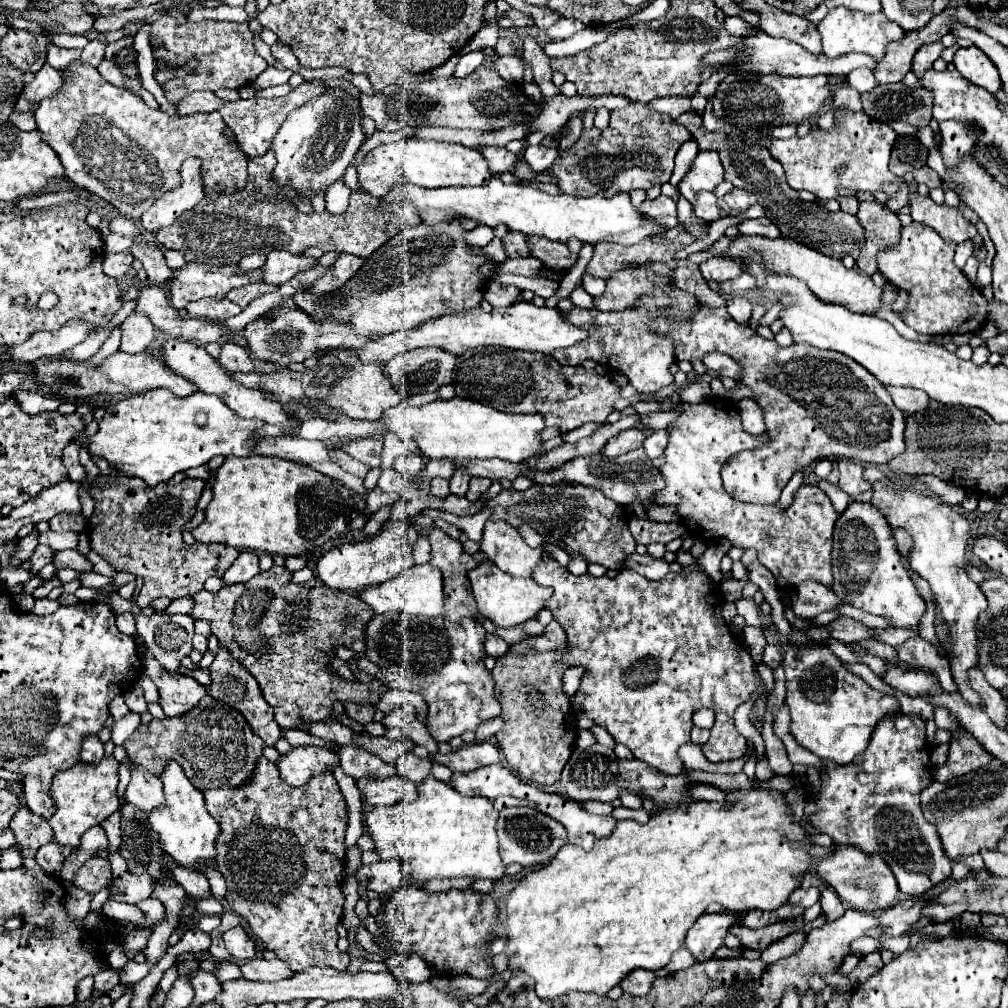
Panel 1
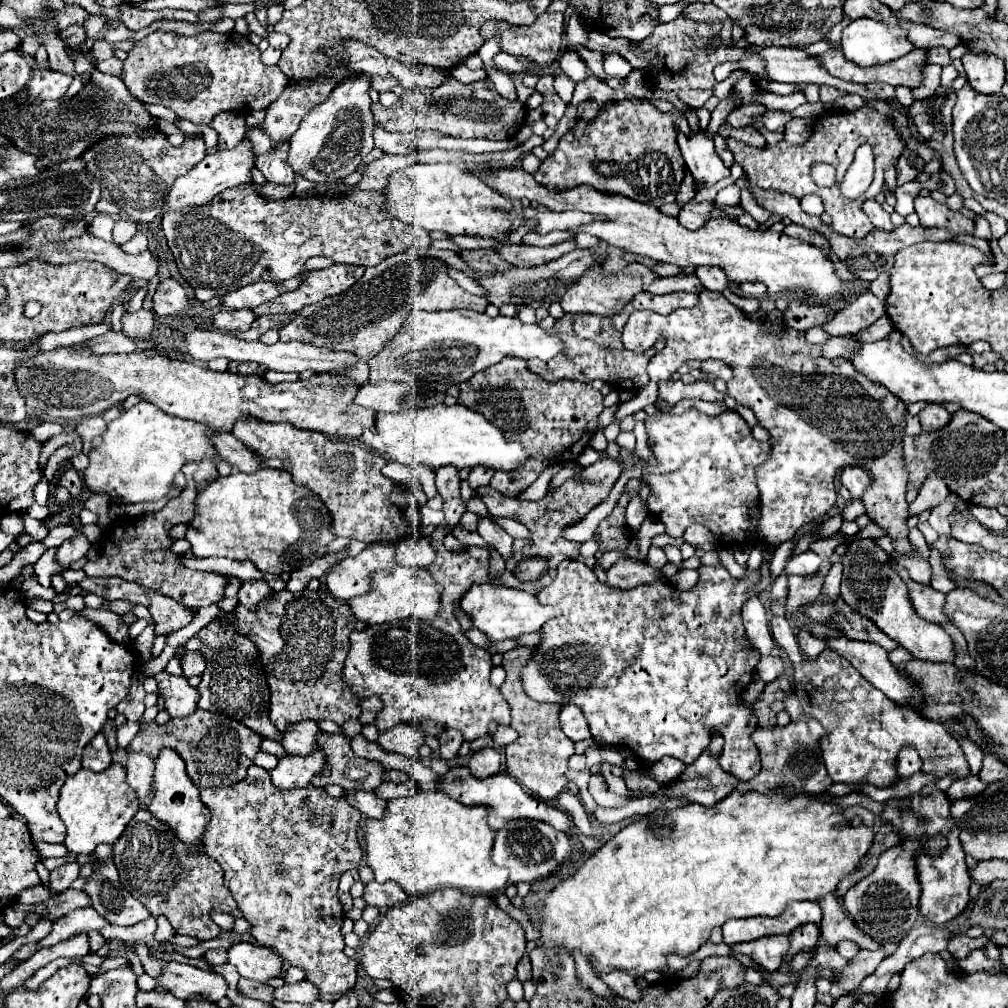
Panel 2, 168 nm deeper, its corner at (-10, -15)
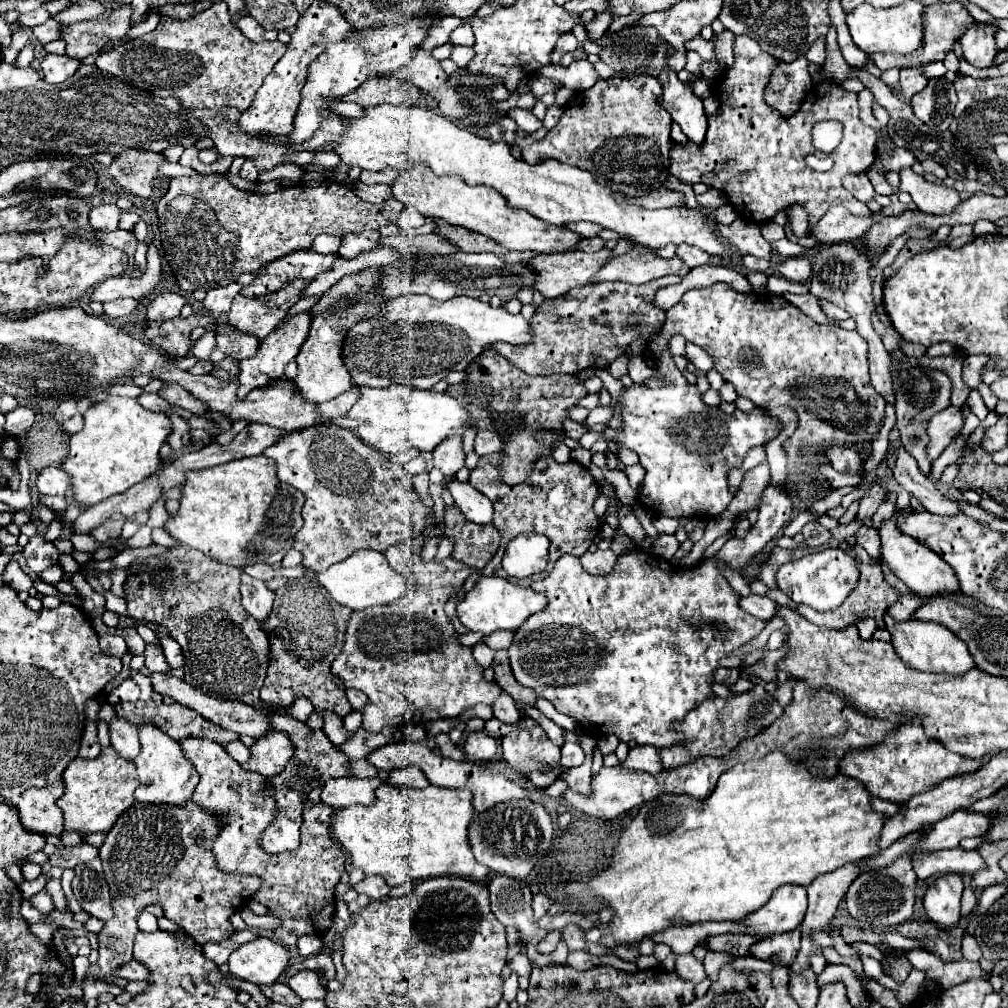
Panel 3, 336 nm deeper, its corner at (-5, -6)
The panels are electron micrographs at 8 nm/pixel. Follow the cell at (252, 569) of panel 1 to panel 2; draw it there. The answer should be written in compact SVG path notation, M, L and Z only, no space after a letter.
M244 581L244 585L238 591L238 599L244 607L256 607L258 603L268 599L272 595L272 589L266 581Z

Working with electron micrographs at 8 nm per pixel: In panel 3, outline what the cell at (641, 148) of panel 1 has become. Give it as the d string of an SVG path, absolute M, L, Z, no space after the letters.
M647 74L599 80L593 88L577 92L571 98L557 126L543 140L527 136L511 118L499 118L487 128L477 128L475 134L491 138L493 142L517 144L525 162L539 164L555 158L567 166L595 174L595 180L627 196L647 196L665 184L671 162L671 116L657 104L659 92L659 80Z

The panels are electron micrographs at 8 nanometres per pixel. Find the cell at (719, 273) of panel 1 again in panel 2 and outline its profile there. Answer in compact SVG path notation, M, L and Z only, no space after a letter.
M698 265L694 275L700 279L702 287L704 289L710 289L710 291L724 291L728 287L728 277L724 275L724 271L720 271L718 267L714 265Z

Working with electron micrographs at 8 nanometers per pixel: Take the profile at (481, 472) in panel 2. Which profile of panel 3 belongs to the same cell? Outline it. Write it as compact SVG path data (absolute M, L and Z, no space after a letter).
M479 430L475 438L475 452L477 456L487 456L499 452L499 446L503 446L503 440L493 430Z

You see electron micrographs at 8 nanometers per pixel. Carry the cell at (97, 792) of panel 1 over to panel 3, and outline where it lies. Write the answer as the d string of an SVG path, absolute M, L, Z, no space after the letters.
M113 746L101 750L99 758L83 760L75 758L63 772L65 792L57 800L57 806L65 814L65 832L77 832L87 836L93 832L107 832L115 824L115 818L123 814L133 802L133 792L139 786L135 764L119 758Z

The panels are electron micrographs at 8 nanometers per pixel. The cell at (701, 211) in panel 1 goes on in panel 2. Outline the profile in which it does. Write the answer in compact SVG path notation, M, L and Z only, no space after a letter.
M694 199L688 201L684 205L684 209L678 215L678 223L686 229L698 229L702 223L706 223L710 219L712 213L712 203L704 201L704 203L696 203Z

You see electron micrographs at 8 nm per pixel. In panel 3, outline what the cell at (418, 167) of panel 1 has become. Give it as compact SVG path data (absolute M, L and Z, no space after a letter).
M415 164L409 170L401 170L393 182L393 196L403 206L413 206L427 220L445 220L453 226L489 236L507 250L533 250L533 252L565 252L573 248L581 236L567 228L547 224L525 210L509 208L507 200L489 186L467 186L461 178L442 176L439 178L429 166Z

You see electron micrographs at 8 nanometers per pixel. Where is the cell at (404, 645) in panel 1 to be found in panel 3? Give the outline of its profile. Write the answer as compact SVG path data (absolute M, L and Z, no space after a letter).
M417 536L411 538L409 542L395 544L383 552L389 564L395 570L399 570L399 574L403 574L405 578L415 578L415 590L411 594L405 594L401 602L393 602L391 606L377 606L375 610L353 612L349 618L343 652L331 664L331 672L345 684L345 688L357 688L369 696L369 704L361 712L363 728L369 732L379 732L385 724L399 728L403 724L427 724L441 718L457 718L467 708L479 702L493 706L493 702L501 694L501 688L495 682L487 682L483 678L483 668L475 662L473 650L457 642L457 632L443 610L447 598L457 588L461 588L469 576L481 574L483 570L467 566L465 562L455 558L441 560L441 604L439 604L439 562L421 560L421 548L423 536Z

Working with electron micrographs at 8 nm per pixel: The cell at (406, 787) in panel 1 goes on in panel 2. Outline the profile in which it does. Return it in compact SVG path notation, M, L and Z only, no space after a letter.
M344 791L344 799L370 819L380 819L386 811L386 801L376 797L374 791Z

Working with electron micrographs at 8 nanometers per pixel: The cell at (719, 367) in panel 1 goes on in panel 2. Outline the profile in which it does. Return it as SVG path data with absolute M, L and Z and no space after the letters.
M702 361L700 363L700 371L710 379L724 379L724 381L730 381L732 379L732 371L728 369L728 365L720 363L720 361Z

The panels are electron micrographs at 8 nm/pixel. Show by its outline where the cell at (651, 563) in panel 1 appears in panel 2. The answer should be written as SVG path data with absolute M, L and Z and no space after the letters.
M618 559L608 571L606 571L606 583L610 587L618 589L632 589L642 583L652 583L660 577L660 571L650 567L644 561L636 559Z

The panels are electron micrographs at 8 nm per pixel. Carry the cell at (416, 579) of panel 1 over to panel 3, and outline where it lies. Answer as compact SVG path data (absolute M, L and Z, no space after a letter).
M357 550L355 554L341 560L339 564L333 564L325 572L319 572L317 578L335 602L339 602L341 606L347 606L351 610L365 610L365 608L373 608L373 606L393 604L401 596L405 596L407 590L411 588L409 582L399 572L395 572L389 566L387 558L377 550Z

